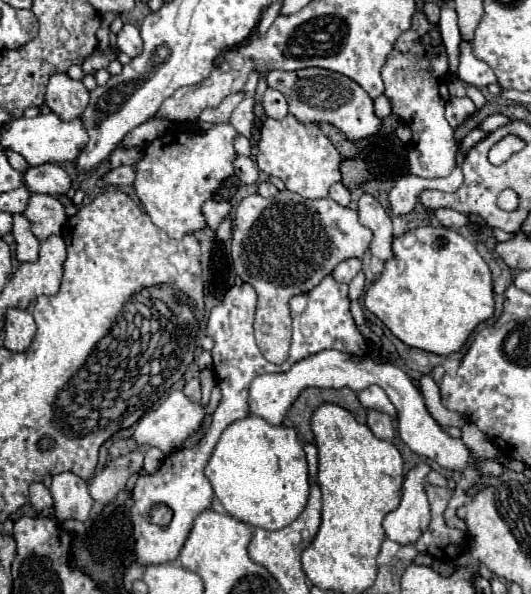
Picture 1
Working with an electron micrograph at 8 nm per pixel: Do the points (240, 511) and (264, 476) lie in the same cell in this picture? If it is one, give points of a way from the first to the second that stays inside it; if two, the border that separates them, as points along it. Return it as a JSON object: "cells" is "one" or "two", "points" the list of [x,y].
{"cells":"one","points":[[249,492]]}

